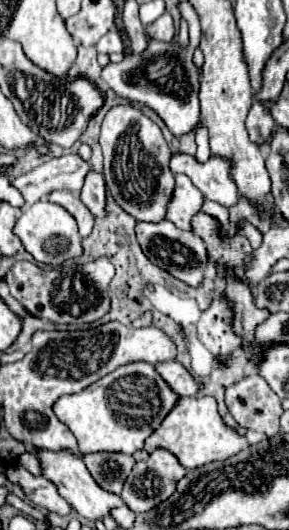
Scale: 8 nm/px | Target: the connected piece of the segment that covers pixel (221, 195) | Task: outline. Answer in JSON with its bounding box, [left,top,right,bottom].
[170,155,238,207]

